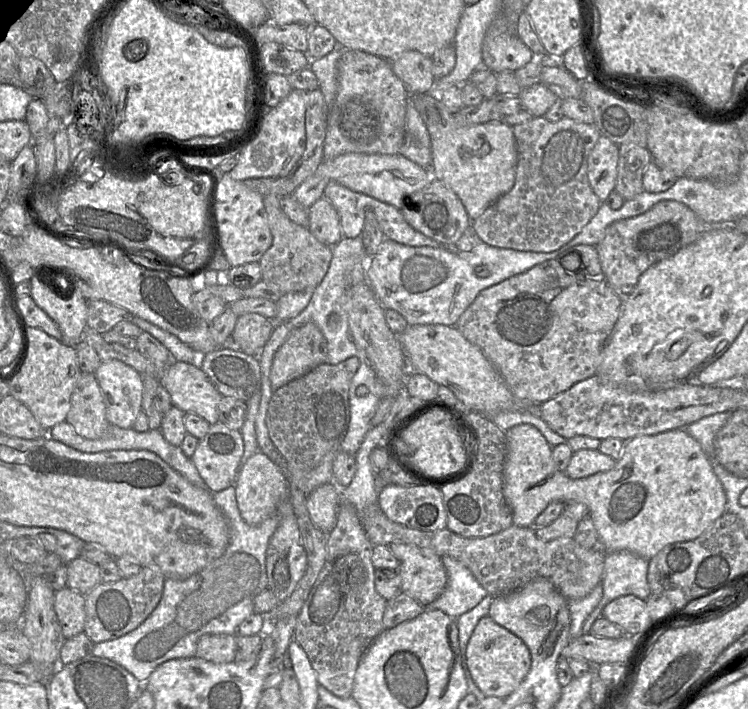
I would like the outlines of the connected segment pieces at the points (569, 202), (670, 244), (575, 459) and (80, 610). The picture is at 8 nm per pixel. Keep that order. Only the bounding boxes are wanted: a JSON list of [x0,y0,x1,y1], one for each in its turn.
[[471,116,601,252],[595,200,715,297],[565,449,615,479],[54,587,85,639]]

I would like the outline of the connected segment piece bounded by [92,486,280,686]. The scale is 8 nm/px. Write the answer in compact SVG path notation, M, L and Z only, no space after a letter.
M230 486L224 490L221 490L217 493L213 493L213 501L215 505L219 508L219 510L223 513L225 518L228 521L229 525L229 543L225 550L225 552L216 560L211 562L208 566L206 566L204 569L202 569L200 572L190 576L187 579L184 580L176 580L176 579L170 579L165 578L164 585L163 585L163 592L162 597L157 605L157 607L154 609L154 611L150 614L150 616L134 631L120 637L114 640L105 641L101 643L94 644L92 655L100 658L108 659L124 669L126 669L130 674L132 674L138 682L144 686L145 682L148 680L150 675L153 673L153 671L162 663L173 660L173 659L188 659L195 657L197 643L199 639L204 635L237 635L237 629L239 625L250 615L255 614L254 613L254 605L253 601L254 598L260 594L262 591L267 589L268 586L268 579L267 579L267 572L266 572L266 551L268 548L268 543L272 535L274 534L279 522L280 522L280 514L278 511L274 514L272 514L270 517L268 517L265 521L258 525L248 525L241 517L237 500L236 500L236 490L235 486Z

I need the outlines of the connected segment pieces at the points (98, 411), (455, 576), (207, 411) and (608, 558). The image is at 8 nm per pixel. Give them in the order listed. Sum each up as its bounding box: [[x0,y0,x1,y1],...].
[[66,373,111,439],[425,556,489,619],[160,361,222,425],[583,550,649,634]]

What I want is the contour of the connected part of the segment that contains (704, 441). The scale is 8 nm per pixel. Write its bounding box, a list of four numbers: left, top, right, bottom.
[686,412,731,469]

